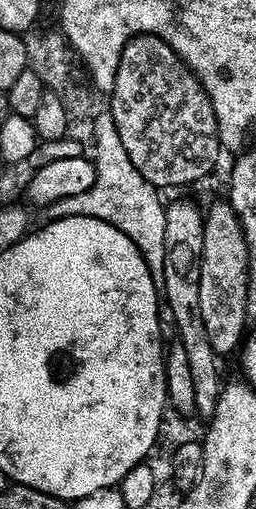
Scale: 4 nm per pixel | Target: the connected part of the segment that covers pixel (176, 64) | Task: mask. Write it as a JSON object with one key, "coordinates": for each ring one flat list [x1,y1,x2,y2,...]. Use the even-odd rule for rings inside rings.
{"coordinates":[[140,35,130,40,122,50,116,85,109,99,108,112,115,118,132,164,152,186,190,187,213,173,220,144,214,106,193,71,163,39]]}

